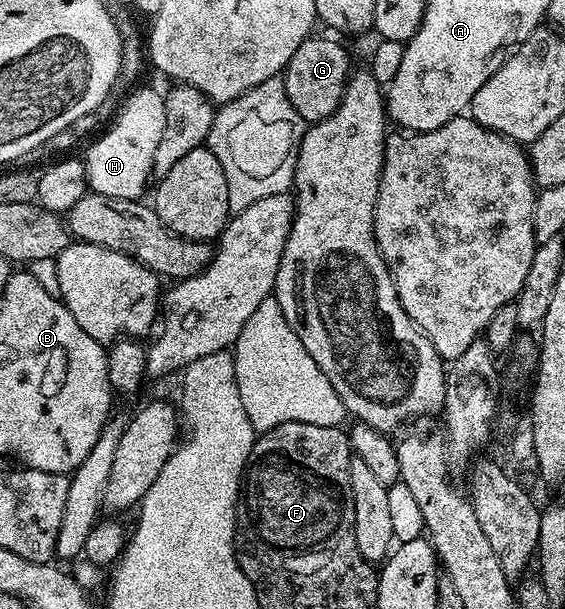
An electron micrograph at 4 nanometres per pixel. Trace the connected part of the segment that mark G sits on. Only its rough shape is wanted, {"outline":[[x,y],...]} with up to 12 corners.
{"outline":[[313,35],[282,80],[305,122],[329,117],[349,76],[347,51]]}

